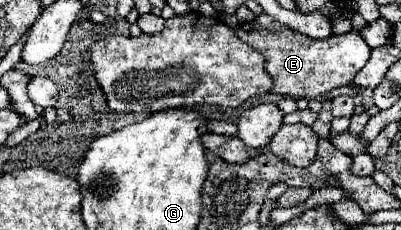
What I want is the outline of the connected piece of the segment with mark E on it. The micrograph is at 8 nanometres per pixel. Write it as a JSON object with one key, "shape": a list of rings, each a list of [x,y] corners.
{"shape":[[[270,20],[270,32],[244,32],[240,40],[254,46],[266,58],[266,72],[274,78],[274,88],[270,92],[300,98],[316,98],[330,92],[332,88],[350,84],[354,74],[366,64],[370,56],[368,46],[350,48],[338,42],[312,40],[274,20]]]}

